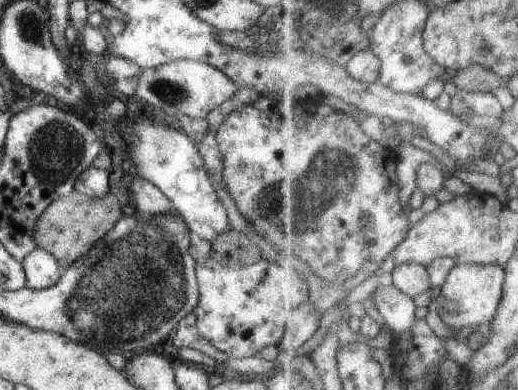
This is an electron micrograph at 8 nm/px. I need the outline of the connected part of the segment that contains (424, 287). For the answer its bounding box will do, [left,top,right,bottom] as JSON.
[393,262,433,298]

